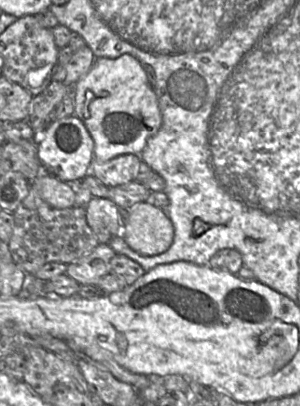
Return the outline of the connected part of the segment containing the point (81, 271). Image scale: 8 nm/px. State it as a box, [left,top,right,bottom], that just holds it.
[66,244,116,285]

